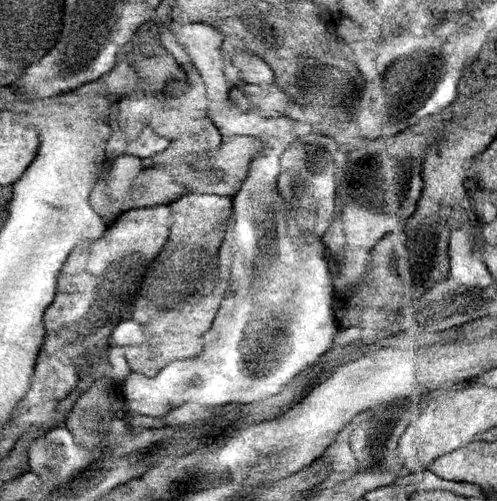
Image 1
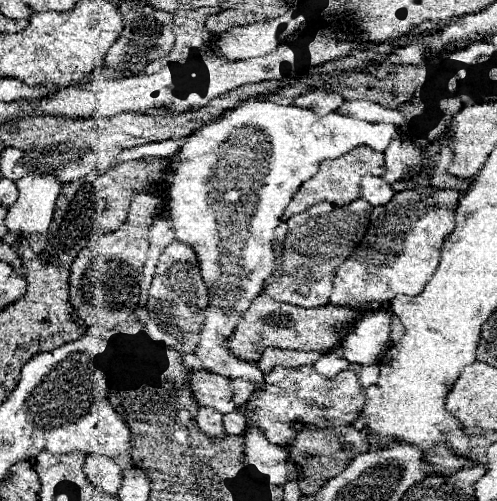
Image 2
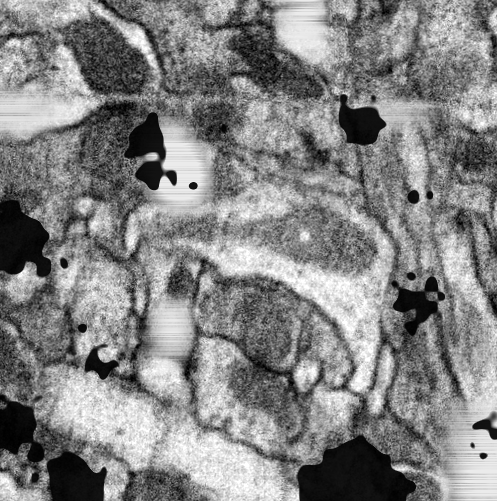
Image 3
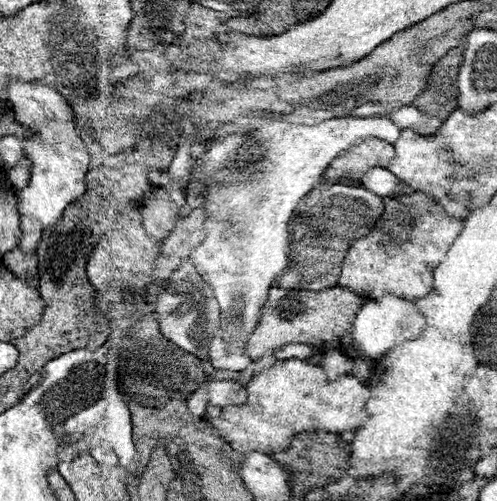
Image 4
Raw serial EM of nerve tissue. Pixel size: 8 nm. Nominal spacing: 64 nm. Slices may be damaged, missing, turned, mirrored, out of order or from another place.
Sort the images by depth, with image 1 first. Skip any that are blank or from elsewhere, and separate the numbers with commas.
1, 2, 3, 4

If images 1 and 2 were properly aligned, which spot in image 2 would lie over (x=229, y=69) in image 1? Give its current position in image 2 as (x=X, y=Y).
(x=237, y=431)

